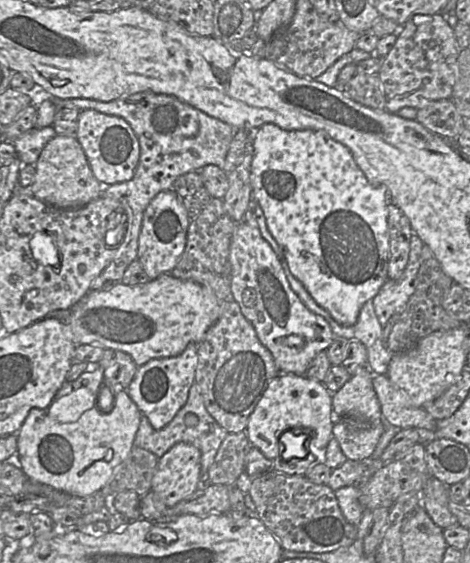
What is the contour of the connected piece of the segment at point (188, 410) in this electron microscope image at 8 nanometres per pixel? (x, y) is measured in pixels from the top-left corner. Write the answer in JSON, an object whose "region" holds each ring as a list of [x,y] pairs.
{"region":[[[194,383],[189,390],[189,396],[185,405],[162,429],[154,429],[148,418],[141,413],[141,422],[134,439],[134,446],[148,450],[160,458],[177,443],[192,444],[201,453],[201,485],[208,485],[208,470],[215,459],[219,447],[228,434],[209,414],[198,385]]]}

